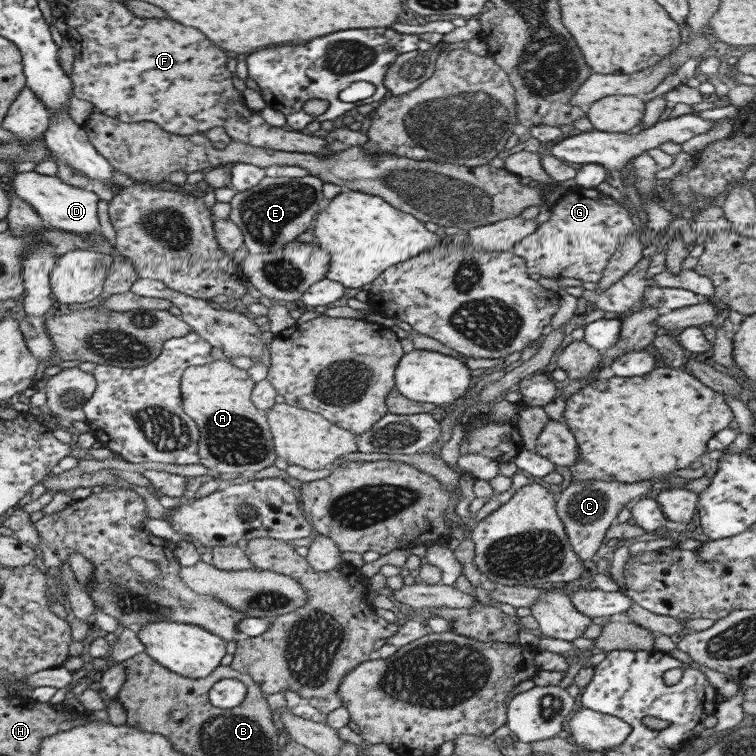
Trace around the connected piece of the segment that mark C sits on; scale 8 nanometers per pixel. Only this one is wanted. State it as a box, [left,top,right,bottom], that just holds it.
[556,481,646,561]

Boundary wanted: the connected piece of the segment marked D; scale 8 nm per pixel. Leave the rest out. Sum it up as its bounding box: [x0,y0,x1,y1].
[10,171,100,235]

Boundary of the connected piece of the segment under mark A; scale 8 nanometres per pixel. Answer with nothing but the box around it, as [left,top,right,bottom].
[181,360,277,476]

